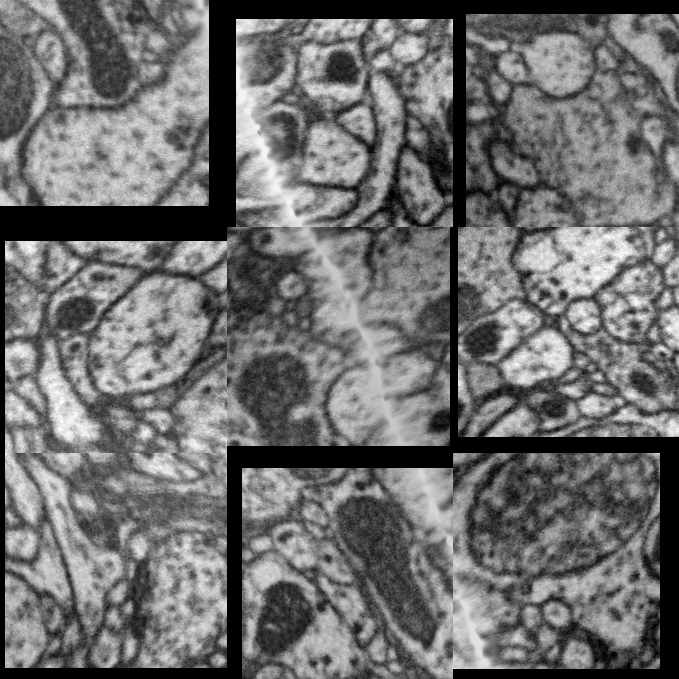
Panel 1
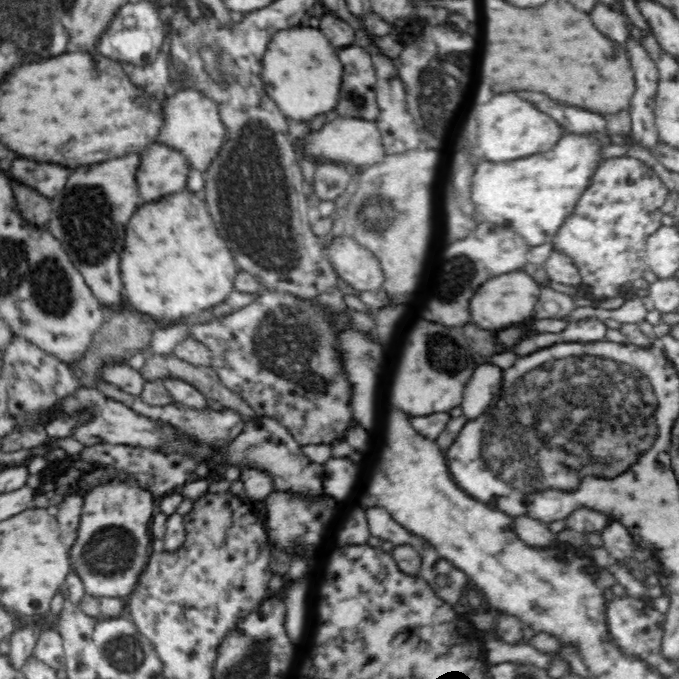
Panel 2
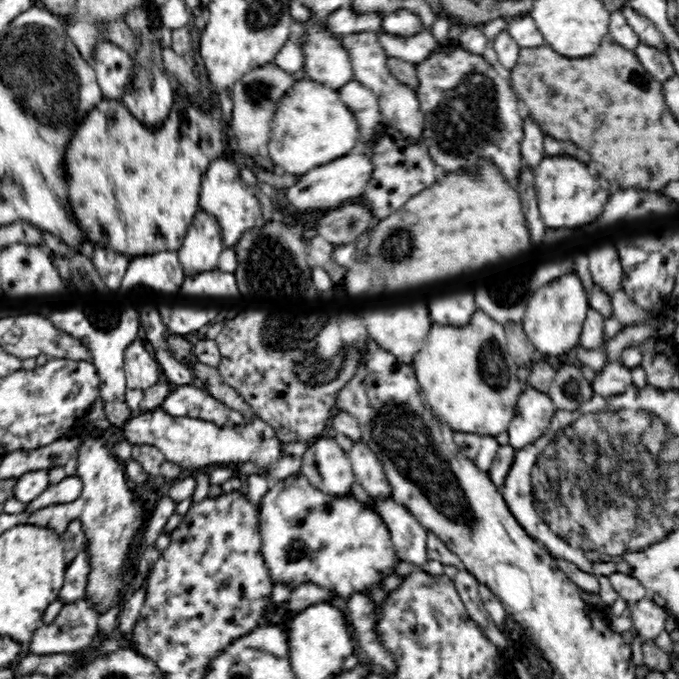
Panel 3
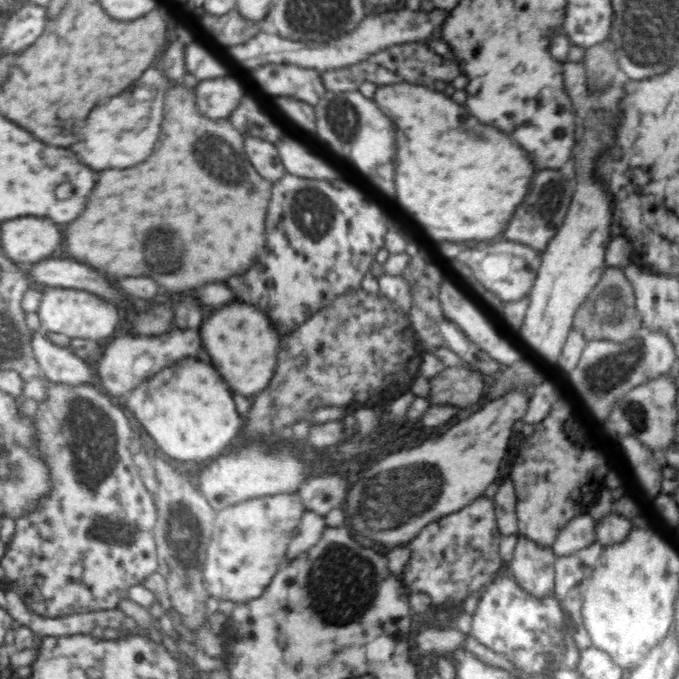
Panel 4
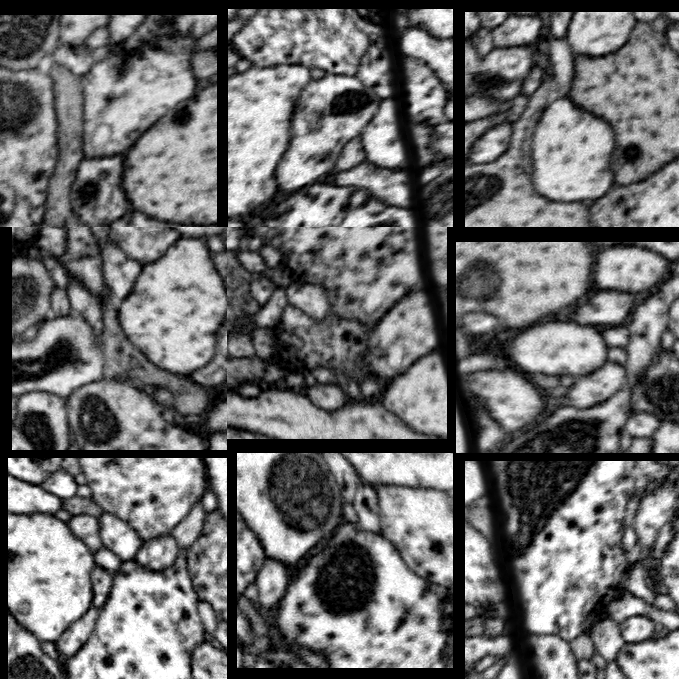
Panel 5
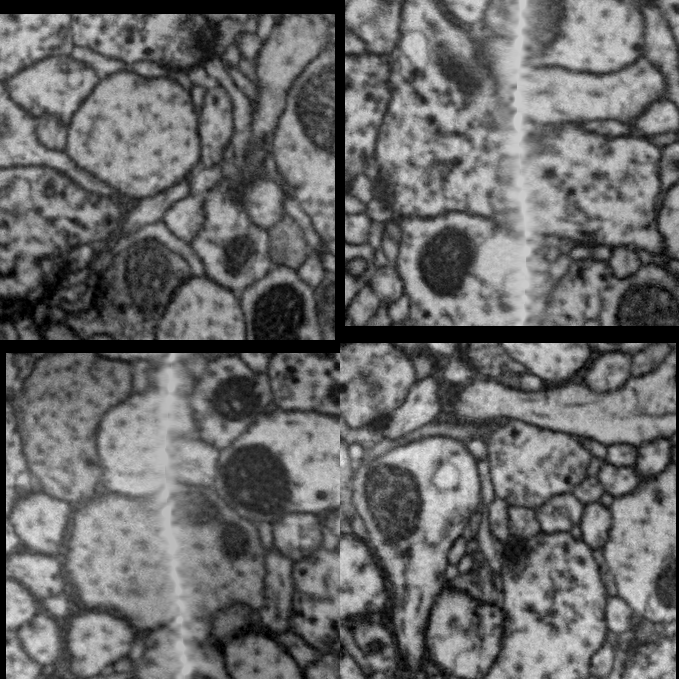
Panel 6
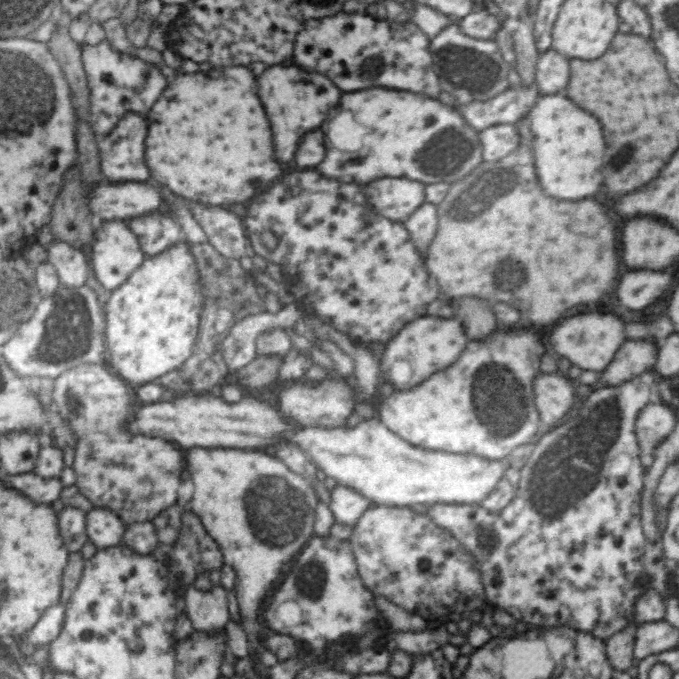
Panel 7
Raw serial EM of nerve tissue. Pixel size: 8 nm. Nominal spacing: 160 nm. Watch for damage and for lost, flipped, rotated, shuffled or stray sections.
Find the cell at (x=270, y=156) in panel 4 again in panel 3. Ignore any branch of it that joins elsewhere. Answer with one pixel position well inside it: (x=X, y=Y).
(x=400, y=104)

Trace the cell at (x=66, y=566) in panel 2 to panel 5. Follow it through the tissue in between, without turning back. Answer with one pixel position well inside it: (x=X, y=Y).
(x=41, y=565)

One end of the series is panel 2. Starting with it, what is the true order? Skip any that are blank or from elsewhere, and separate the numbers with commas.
2, 3, 1, 4, 5, 7, 6

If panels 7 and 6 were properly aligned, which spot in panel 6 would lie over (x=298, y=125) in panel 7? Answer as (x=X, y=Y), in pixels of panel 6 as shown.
(x=56, y=118)

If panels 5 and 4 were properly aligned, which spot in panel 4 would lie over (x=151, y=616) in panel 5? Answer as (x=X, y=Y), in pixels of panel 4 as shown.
(x=524, y=615)

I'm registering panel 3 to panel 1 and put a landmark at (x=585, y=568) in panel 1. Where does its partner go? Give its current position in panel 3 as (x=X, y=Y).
(x=650, y=544)

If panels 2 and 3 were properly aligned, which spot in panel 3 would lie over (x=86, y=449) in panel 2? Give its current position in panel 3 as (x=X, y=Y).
(x=105, y=447)

